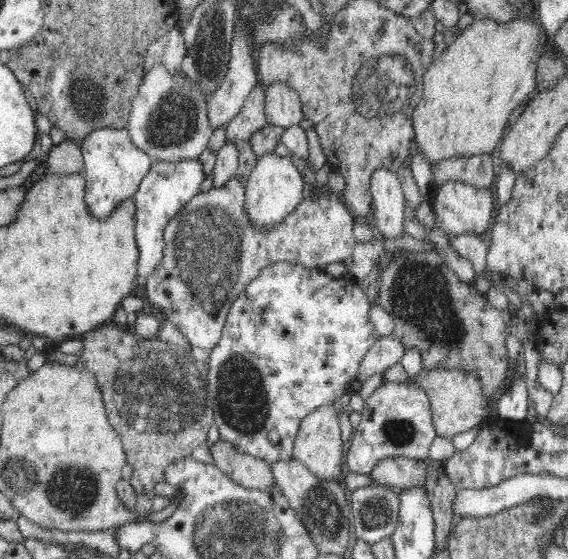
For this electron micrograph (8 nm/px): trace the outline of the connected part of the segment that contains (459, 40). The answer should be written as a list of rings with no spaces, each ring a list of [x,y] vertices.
[[[475,17],[474,23],[467,26],[463,31],[460,31],[454,38],[454,41],[448,45],[445,51],[436,56],[435,61],[432,63],[432,66],[426,71],[426,74],[423,75],[422,81],[424,82],[424,94],[422,95],[422,101],[414,109],[412,121],[414,121],[413,129],[413,151],[414,153],[422,153],[424,158],[428,162],[436,163],[442,162],[445,160],[450,160],[451,158],[472,158],[475,156],[480,156],[481,153],[492,153],[500,140],[503,138],[503,134],[506,131],[506,128],[511,123],[513,117],[517,114],[519,109],[525,104],[525,101],[529,99],[534,92],[536,91],[536,80],[535,75],[538,71],[538,61],[540,61],[540,55],[542,55],[542,50],[540,50],[540,41],[542,41],[542,31],[538,29],[541,25],[538,25],[536,21],[532,21],[528,17],[528,21],[520,19],[520,21],[514,21],[514,23],[508,22],[494,22],[491,18],[479,18]]]

